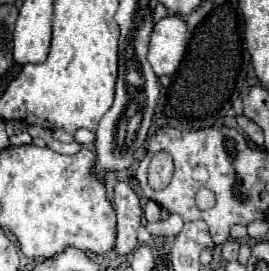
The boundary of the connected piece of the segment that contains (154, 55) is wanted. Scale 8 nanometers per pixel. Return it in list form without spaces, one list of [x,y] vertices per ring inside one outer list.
[[[179,16],[161,18],[151,32],[147,60],[157,76],[173,76],[187,46],[187,28]]]

